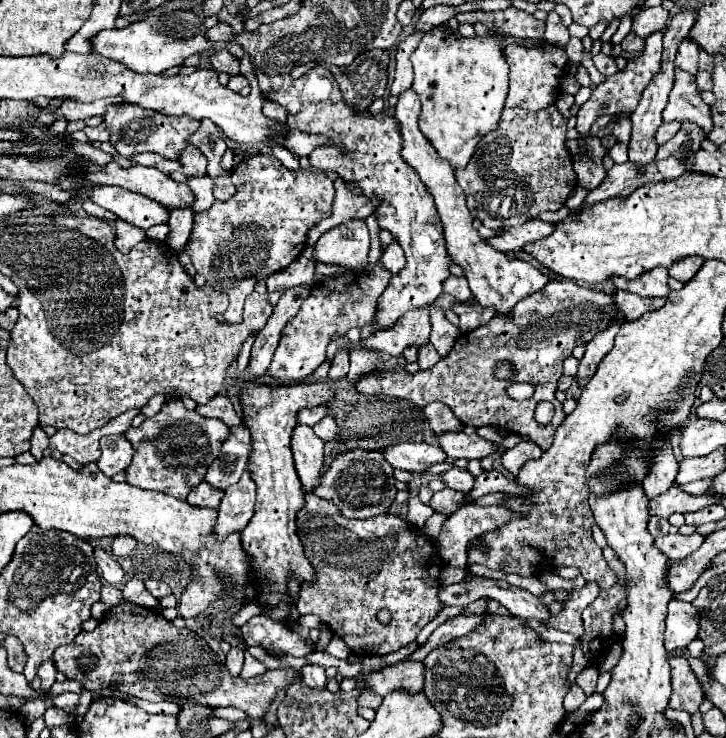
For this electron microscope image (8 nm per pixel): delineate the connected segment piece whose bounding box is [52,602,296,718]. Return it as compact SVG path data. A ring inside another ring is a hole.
M124 602L120 606L110 608L104 618L98 622L96 630L92 632L80 632L74 642L56 648L54 652L54 664L56 668L72 680L78 680L88 690L100 690L100 688L114 688L120 692L126 692L130 696L160 702L170 700L178 704L204 704L204 706L234 706L244 710L250 718L264 718L268 712L270 702L282 690L292 678L294 670L268 670L262 676L254 678L234 678L228 674L228 668L224 662L218 662L216 652L192 630L188 628L176 628L172 622L164 620L160 612Z

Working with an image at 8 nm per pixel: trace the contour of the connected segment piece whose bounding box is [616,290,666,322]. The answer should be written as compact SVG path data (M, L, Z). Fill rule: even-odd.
M624 290L616 291L616 306L620 310L620 314L624 316L624 320L636 320L646 312L658 310L666 300L662 298L640 298L636 294L628 294Z

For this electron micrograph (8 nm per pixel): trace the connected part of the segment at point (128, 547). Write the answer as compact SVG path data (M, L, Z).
M116 536L112 542L112 556L128 556L136 548L136 540L130 536Z

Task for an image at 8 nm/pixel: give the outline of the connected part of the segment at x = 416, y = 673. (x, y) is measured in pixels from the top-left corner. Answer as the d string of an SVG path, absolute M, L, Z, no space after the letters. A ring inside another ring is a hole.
M398 662L390 668L374 672L368 676L368 686L380 696L392 692L392 688L404 688L408 692L422 690L424 686L424 664L422 662Z

